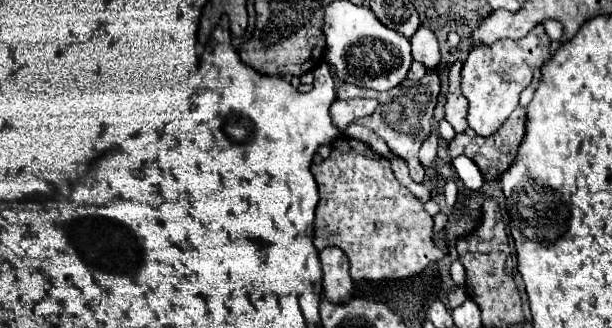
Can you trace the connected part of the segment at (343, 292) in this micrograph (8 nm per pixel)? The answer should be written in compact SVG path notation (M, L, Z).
M331 246L319 252L323 266L323 292L329 302L347 302L353 292L353 280L349 276L349 260L347 256Z

